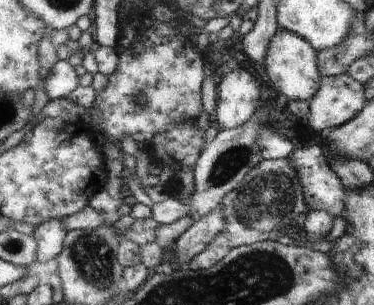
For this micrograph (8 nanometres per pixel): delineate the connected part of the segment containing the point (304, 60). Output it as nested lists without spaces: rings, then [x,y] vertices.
[[[284,27],[274,34],[264,67],[275,88],[288,100],[310,101],[320,90],[323,76],[318,66],[318,51],[308,40]]]

